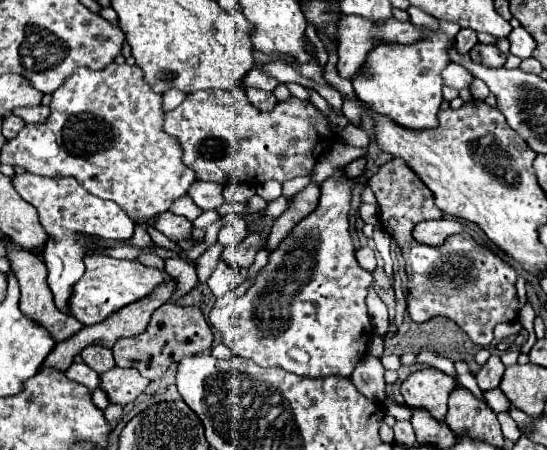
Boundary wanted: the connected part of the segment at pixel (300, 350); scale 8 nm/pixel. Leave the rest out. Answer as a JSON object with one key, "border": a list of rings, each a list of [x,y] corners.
{"border":[[[336,169],[322,183],[318,207],[294,225],[290,235],[270,253],[266,267],[256,275],[254,285],[234,301],[234,313],[222,333],[222,343],[234,357],[244,357],[260,367],[280,367],[300,377],[350,377],[356,363],[366,355],[372,337],[372,323],[366,307],[368,287],[372,275],[364,271],[354,257],[354,243],[350,237],[350,199],[352,187],[360,181],[348,179],[344,169]]]}

